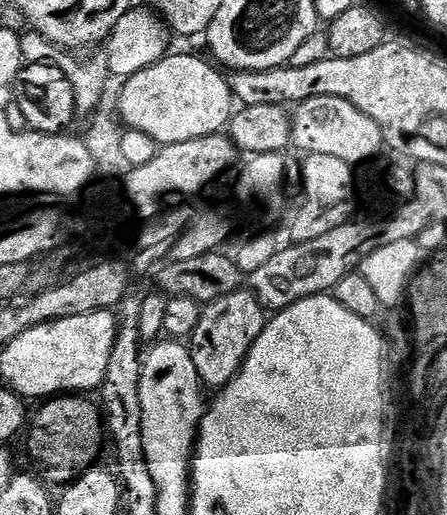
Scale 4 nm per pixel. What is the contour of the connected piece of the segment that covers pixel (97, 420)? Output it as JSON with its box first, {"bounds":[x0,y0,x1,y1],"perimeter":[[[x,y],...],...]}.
{"bounds":[27,394,105,486],"perimeter":[[[64,394],[49,401],[30,421],[27,433],[29,432],[29,452],[32,460],[40,471],[38,473],[42,479],[49,484],[55,483],[59,486],[65,486],[76,481],[96,462],[94,462],[101,450],[102,444],[105,444],[105,425],[100,409],[94,406],[79,394]]]}

